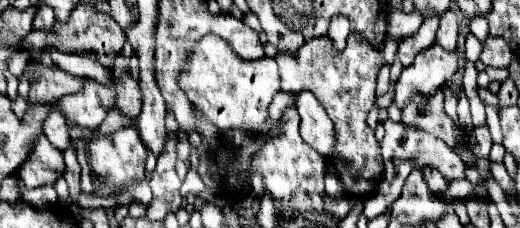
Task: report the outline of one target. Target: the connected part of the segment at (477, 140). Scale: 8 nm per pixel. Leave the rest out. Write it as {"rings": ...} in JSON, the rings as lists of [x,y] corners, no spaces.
{"rings":[[[483,124],[481,128],[473,128],[473,132],[469,136],[469,146],[471,146],[475,158],[483,158],[483,160],[489,158],[489,150],[493,146],[493,140],[491,140],[487,124]]]}

